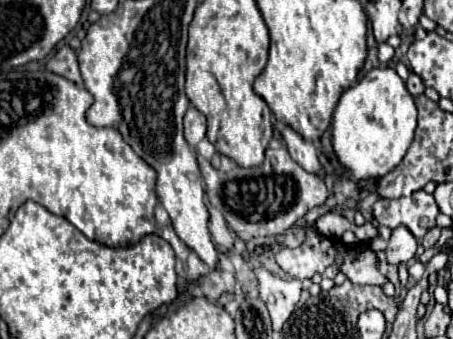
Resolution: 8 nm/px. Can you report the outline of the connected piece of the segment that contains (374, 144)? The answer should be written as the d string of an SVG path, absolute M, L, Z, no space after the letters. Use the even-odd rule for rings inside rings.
M390 67L368 71L350 87L332 119L332 149L340 165L358 181L380 181L394 171L408 153L416 131L416 105L404 81Z

